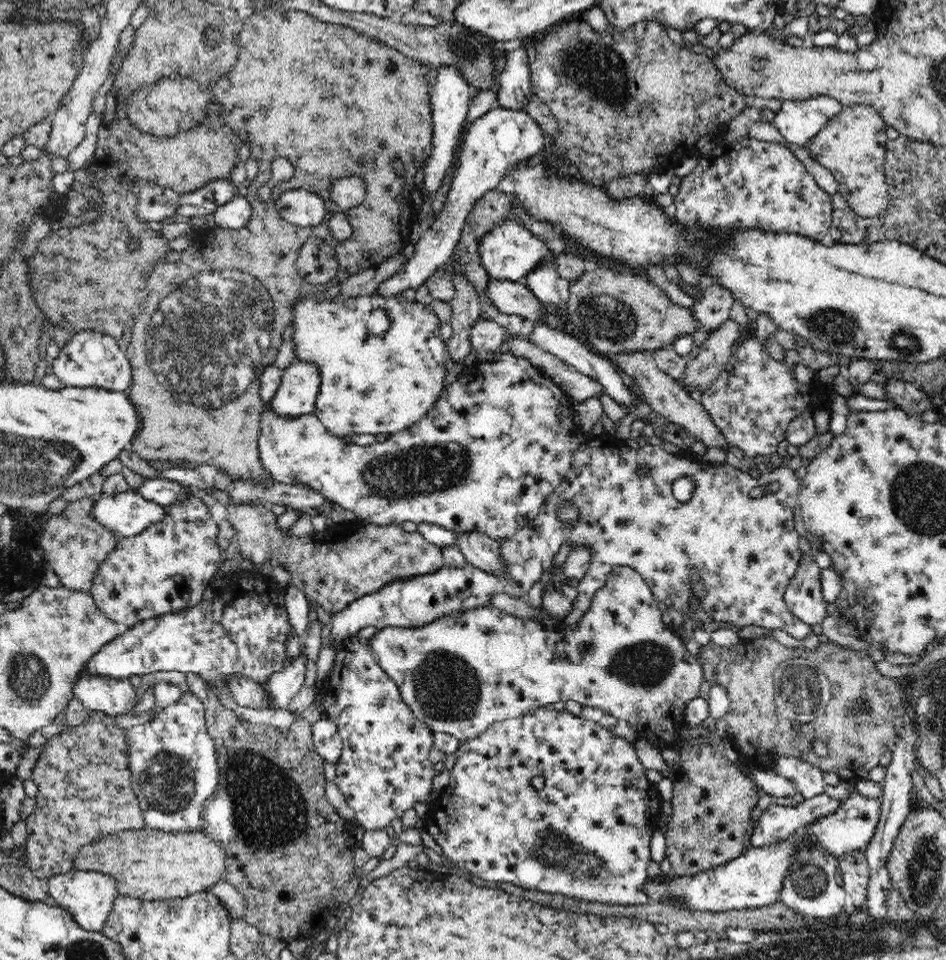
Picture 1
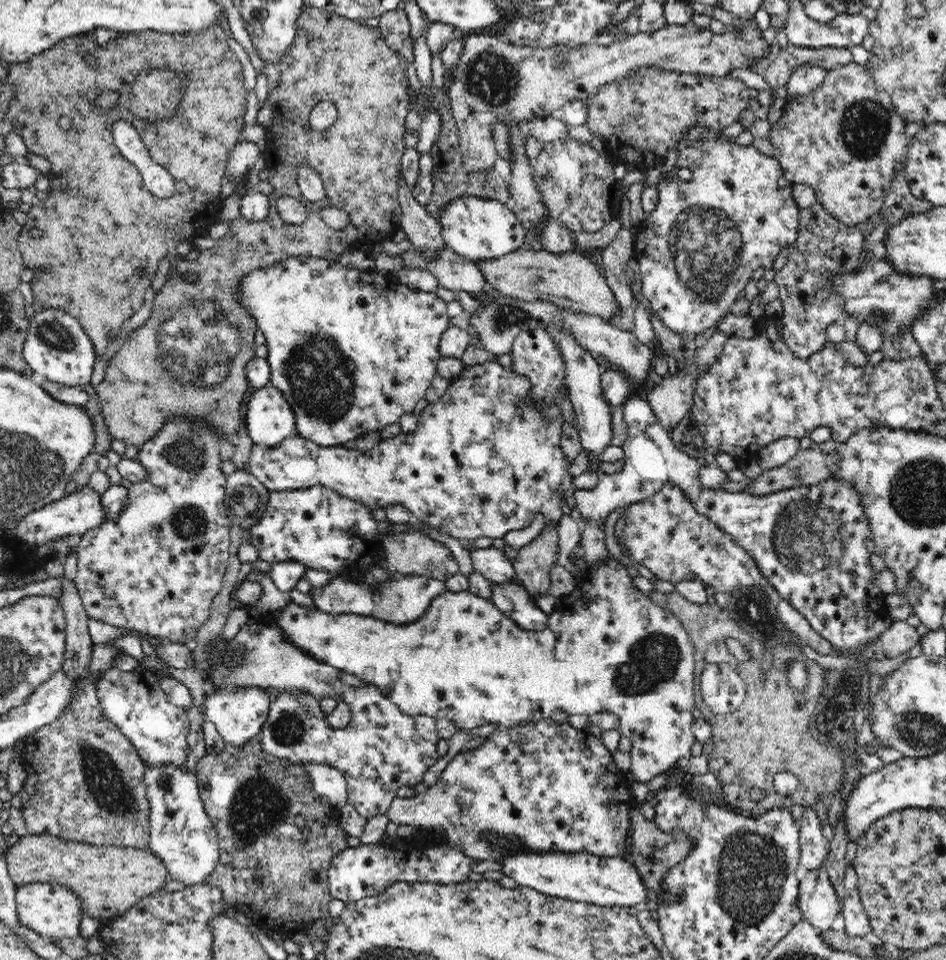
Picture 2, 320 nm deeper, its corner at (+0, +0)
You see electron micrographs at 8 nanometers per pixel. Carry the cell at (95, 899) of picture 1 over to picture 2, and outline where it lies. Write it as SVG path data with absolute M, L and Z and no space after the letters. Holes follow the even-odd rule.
M33 882L17 887L15 899L20 924L35 930L47 940L74 939L82 933L83 901L66 883Z

